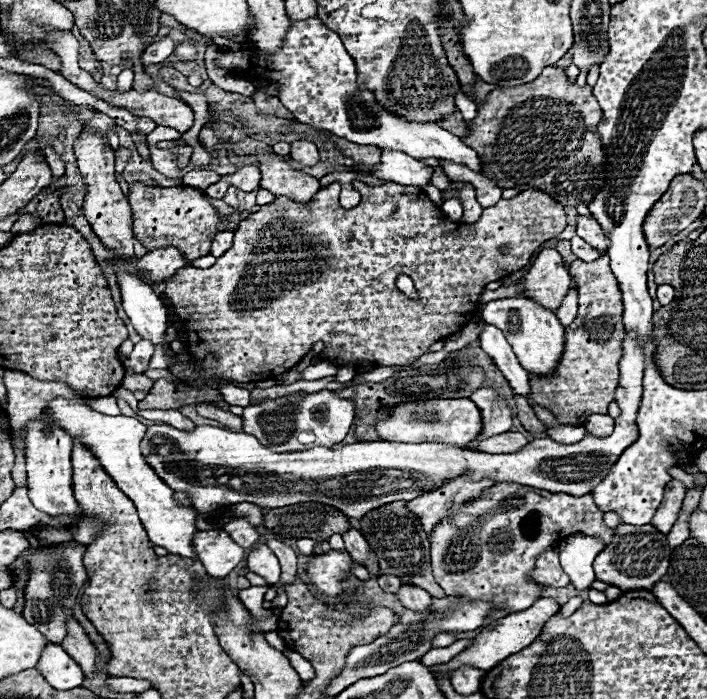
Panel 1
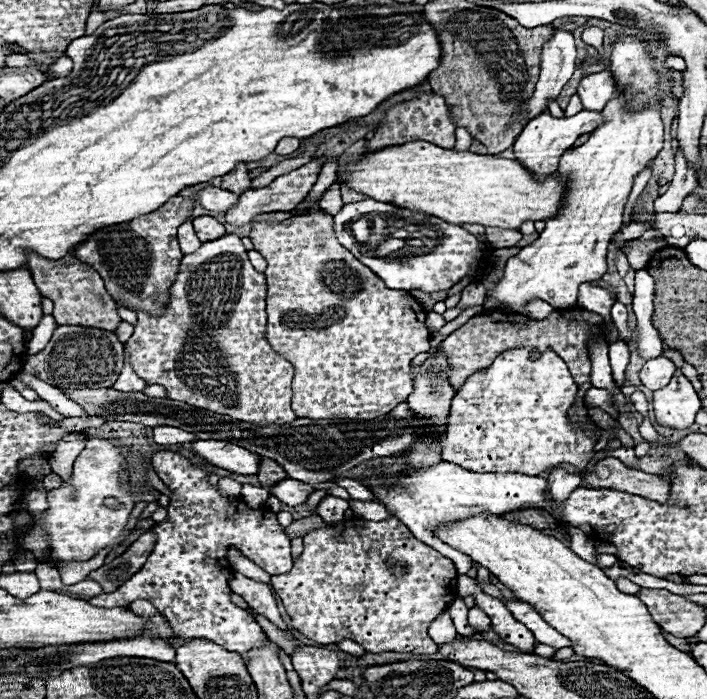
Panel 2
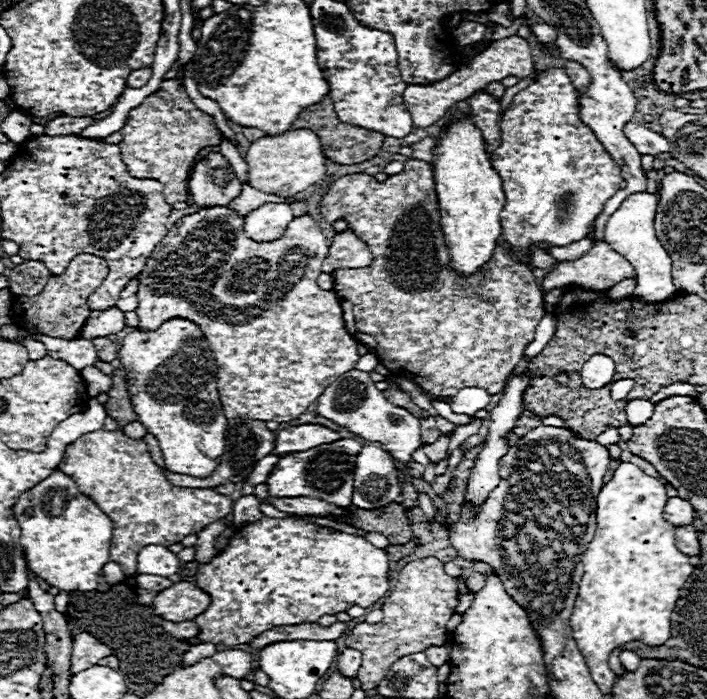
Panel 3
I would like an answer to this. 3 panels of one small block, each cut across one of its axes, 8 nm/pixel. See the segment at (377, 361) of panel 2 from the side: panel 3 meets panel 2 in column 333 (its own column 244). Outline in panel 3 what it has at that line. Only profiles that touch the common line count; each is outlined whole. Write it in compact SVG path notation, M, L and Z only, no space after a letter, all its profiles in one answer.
M220 206L202 208L196 214L180 218L170 228L140 272L138 326L156 330L164 320L176 316L200 324L218 362L218 394L224 416L264 422L274 420L280 424L292 422L308 410L328 384L352 370L360 358L356 352L358 340L350 336L344 326L340 298L334 292L320 290L316 284L326 256L326 236L310 214L294 218L280 240L256 242L244 236L244 216Z

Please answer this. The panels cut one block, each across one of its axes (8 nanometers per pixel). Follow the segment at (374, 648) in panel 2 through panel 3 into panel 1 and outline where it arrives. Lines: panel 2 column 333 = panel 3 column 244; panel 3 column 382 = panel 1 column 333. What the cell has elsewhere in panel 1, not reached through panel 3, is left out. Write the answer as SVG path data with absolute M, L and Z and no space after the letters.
M330 550L326 554L314 554L314 558L308 562L308 576L312 584L328 596L340 596L342 594L342 574L350 572L350 564L354 560L348 556L348 552Z

